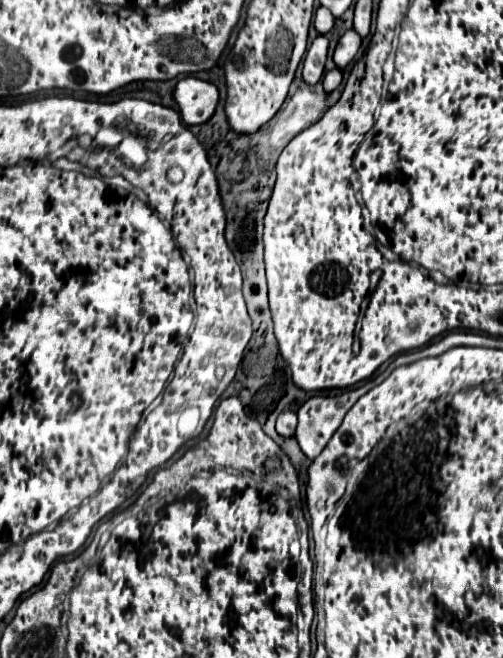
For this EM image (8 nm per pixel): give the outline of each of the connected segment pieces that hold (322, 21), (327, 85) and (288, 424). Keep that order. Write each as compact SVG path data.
M320 6L320 8L316 10L316 18L314 18L314 28L318 30L318 34L326 34L326 32L330 32L332 24L334 24L334 16L332 16L326 8Z
M338 68L326 72L326 76L322 78L322 84L324 84L324 90L326 92L332 92L334 88L338 88L338 84L342 82L342 72Z
M284 408L276 420L276 430L282 436L292 436L296 430L296 412L292 412L290 408Z

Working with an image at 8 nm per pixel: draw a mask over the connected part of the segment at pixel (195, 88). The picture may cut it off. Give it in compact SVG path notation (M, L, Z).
M186 76L176 84L174 100L186 124L204 124L218 104L218 88L206 80Z

